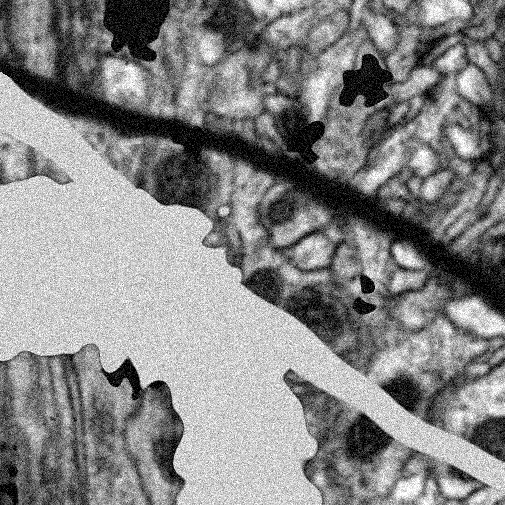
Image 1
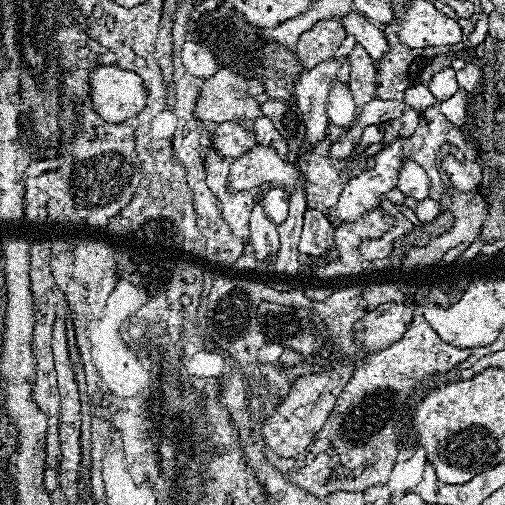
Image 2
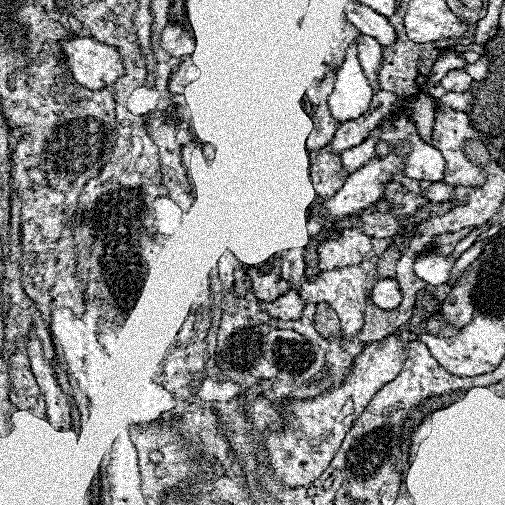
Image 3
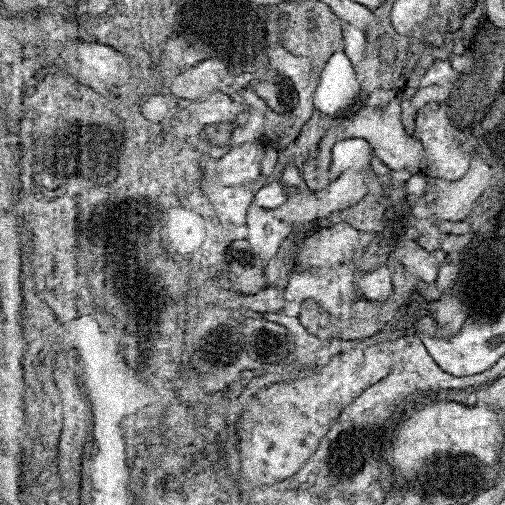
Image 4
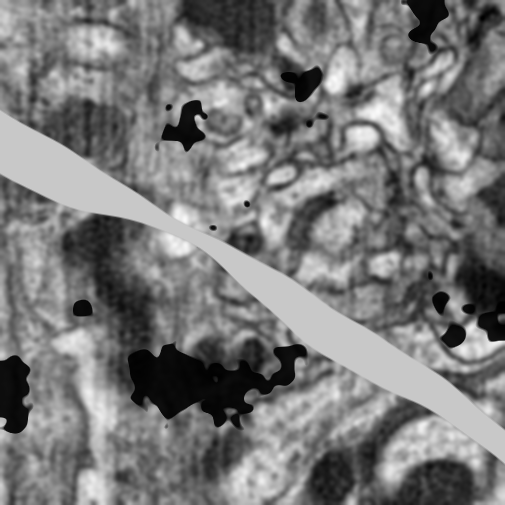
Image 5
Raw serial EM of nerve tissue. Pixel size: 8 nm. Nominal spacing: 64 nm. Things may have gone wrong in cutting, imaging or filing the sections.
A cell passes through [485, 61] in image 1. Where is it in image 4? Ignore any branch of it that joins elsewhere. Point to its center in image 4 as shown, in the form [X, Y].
[460, 63]

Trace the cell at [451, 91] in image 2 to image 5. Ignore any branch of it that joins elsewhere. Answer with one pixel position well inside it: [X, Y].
[445, 59]

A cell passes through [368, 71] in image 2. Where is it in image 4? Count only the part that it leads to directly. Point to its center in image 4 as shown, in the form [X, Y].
[354, 38]

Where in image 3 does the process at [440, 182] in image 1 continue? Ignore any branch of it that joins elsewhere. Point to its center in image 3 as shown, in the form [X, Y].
[442, 191]

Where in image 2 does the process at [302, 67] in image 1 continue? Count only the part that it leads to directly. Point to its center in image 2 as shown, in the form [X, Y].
[237, 44]

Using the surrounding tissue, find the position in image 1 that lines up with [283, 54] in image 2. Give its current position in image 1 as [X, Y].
[284, 43]

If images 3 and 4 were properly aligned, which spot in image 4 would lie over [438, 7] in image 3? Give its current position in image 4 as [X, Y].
[426, 1]

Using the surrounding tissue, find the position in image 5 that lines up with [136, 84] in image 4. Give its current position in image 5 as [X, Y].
[146, 67]

